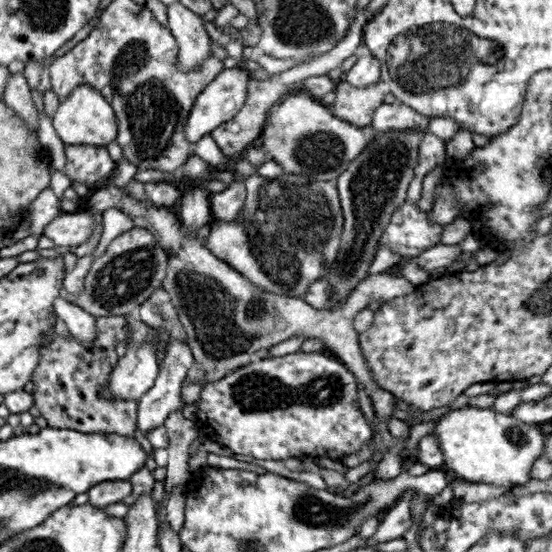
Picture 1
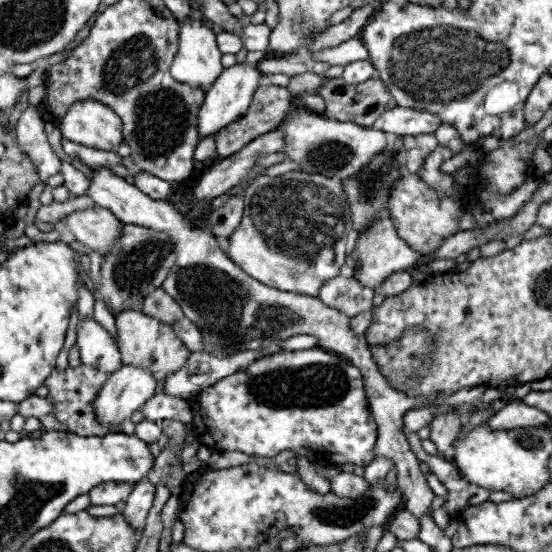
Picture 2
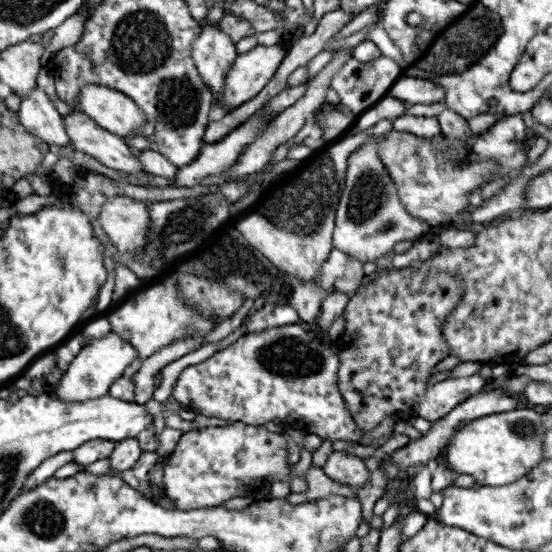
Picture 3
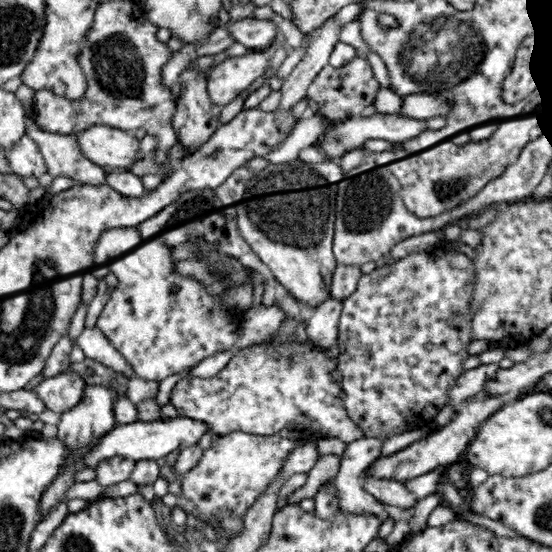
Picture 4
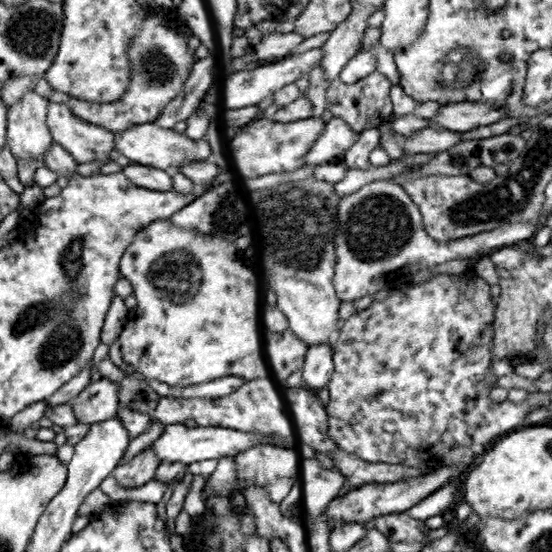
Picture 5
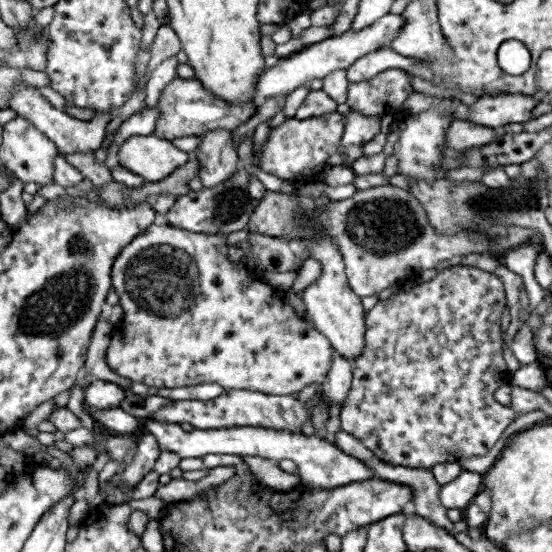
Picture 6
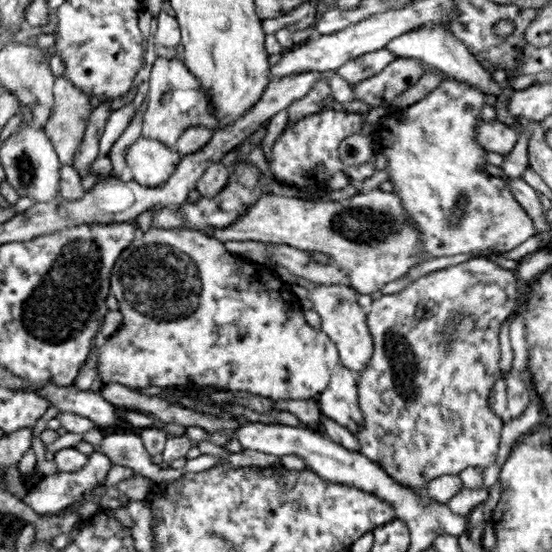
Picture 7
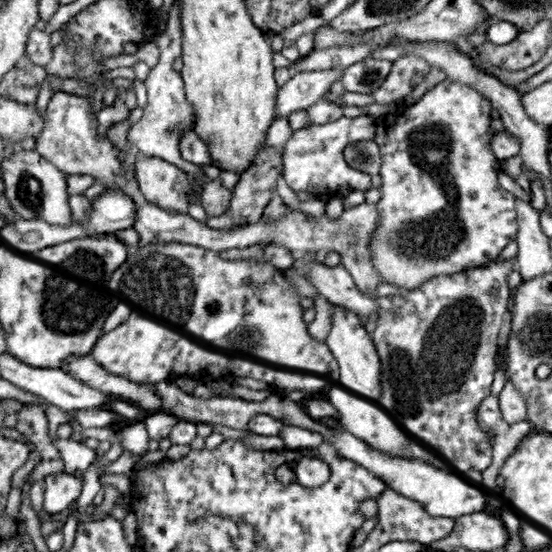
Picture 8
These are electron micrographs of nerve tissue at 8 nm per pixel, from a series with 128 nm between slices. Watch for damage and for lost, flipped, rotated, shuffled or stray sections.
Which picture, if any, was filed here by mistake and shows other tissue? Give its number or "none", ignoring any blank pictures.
none

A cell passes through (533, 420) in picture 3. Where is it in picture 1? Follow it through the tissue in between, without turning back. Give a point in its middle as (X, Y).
(479, 446)

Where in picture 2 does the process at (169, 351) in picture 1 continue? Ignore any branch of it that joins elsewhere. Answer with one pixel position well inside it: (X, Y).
(161, 407)

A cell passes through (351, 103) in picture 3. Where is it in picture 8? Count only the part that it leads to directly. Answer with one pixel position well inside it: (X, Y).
(407, 73)

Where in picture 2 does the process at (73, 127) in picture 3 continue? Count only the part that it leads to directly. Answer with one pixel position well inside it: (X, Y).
(231, 309)

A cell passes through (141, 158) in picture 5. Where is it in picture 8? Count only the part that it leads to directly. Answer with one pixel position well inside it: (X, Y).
(162, 184)

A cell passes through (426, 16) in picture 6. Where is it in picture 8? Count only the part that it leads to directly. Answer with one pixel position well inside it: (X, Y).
(535, 140)

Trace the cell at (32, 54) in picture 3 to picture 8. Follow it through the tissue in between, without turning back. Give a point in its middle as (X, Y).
(36, 189)

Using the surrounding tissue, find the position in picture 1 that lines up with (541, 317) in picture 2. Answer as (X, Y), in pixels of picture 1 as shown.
(548, 316)

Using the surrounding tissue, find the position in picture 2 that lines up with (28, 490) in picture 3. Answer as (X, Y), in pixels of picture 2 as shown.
(51, 531)

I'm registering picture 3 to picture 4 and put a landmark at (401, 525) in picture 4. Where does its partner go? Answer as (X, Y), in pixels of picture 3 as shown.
(384, 525)

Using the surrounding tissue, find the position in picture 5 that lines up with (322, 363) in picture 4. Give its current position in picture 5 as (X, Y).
(314, 393)

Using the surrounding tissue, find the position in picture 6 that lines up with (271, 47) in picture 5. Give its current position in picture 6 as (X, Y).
(285, 43)

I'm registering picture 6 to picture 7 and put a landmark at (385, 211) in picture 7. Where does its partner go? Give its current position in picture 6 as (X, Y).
(386, 210)

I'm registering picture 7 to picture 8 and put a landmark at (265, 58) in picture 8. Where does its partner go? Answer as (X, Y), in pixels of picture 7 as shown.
(264, 47)

